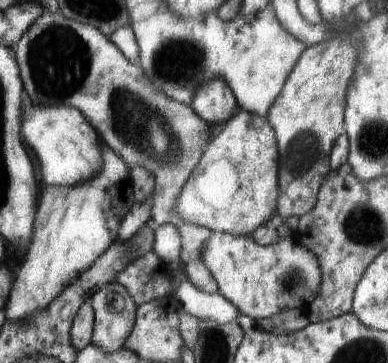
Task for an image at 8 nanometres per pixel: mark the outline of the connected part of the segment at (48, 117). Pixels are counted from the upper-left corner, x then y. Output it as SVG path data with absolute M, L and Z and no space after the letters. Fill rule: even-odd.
M29 102L22 108L20 136L40 159L42 180L47 185L75 186L86 182L102 168L102 150L97 130L76 108L70 106L36 106Z

